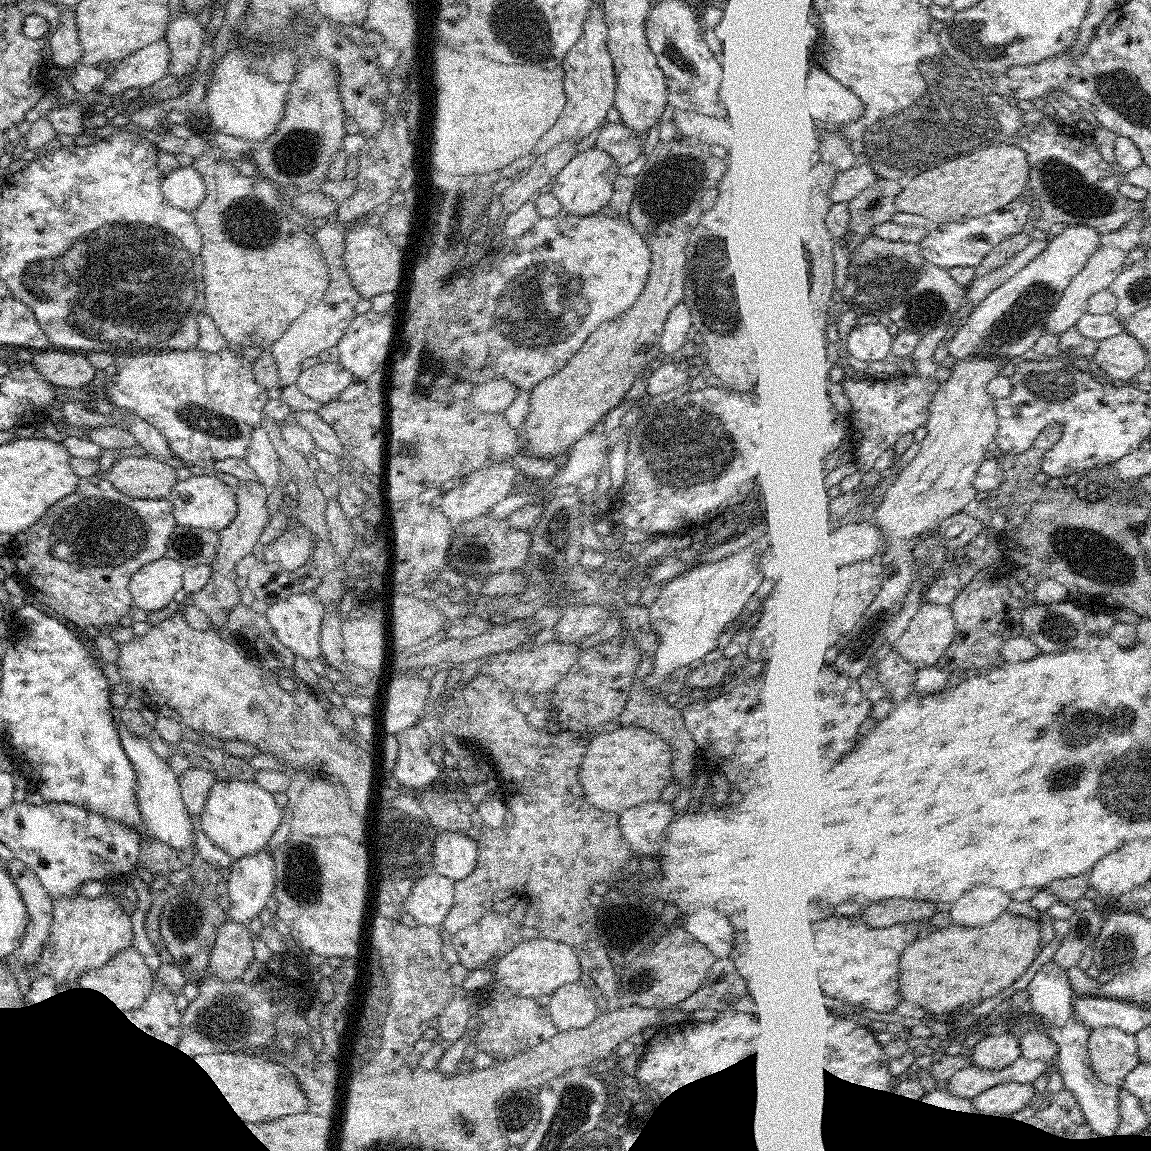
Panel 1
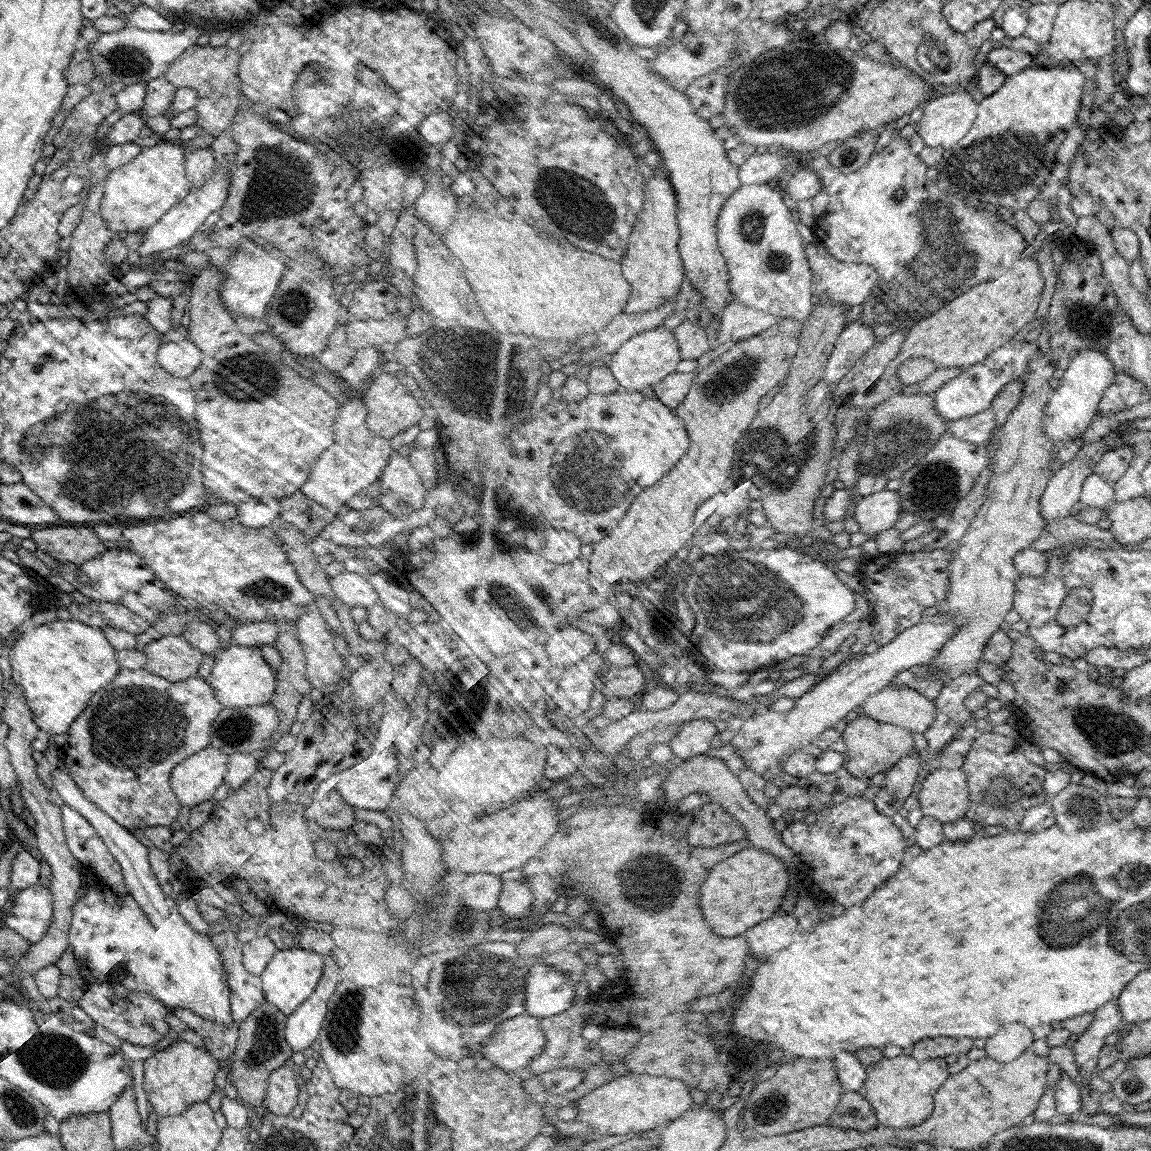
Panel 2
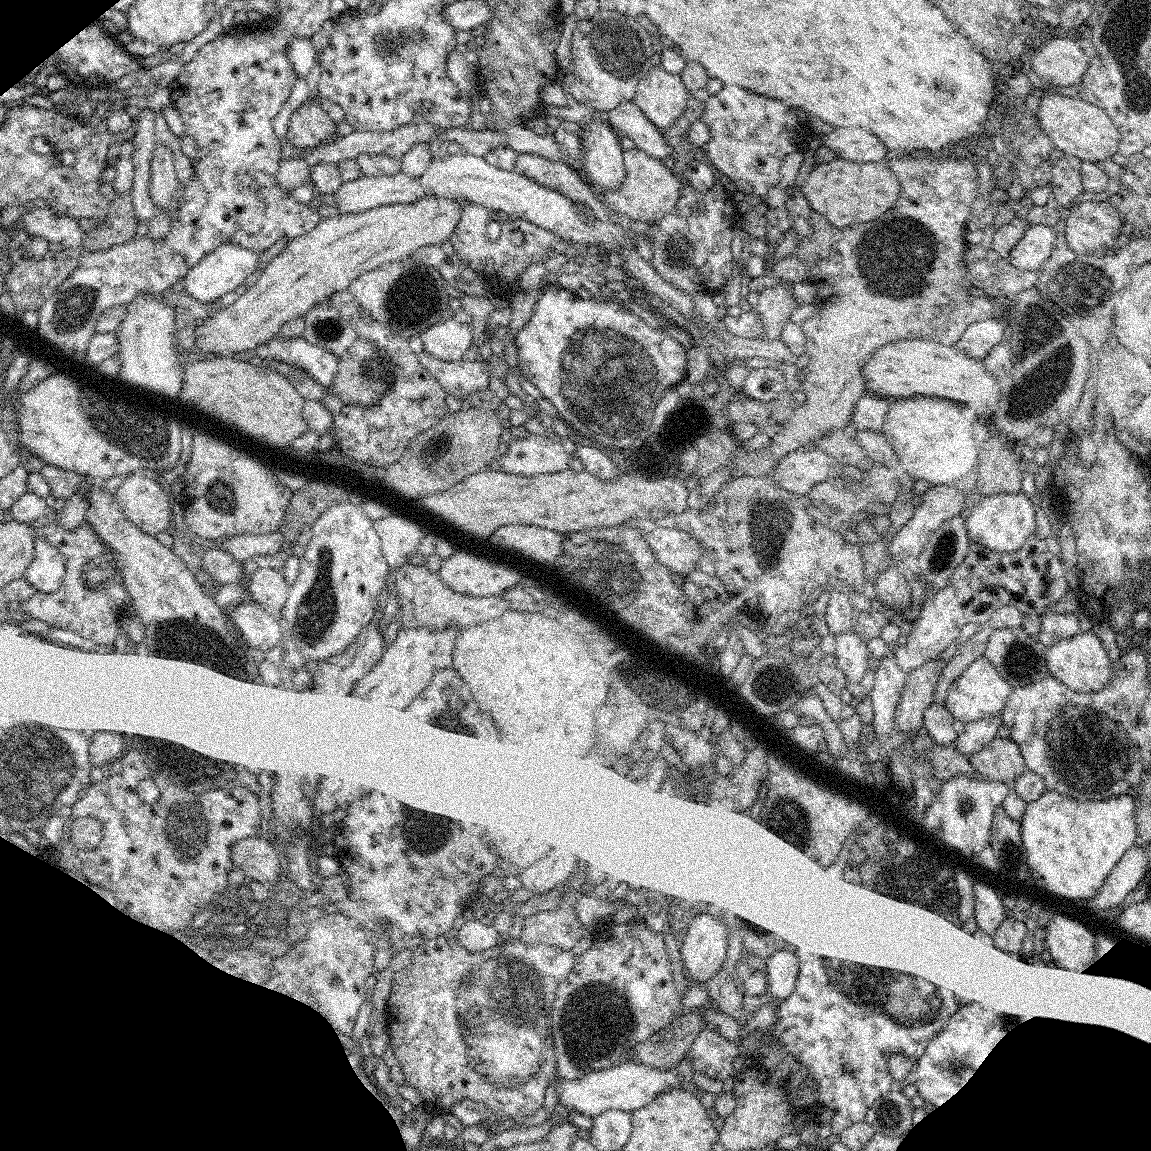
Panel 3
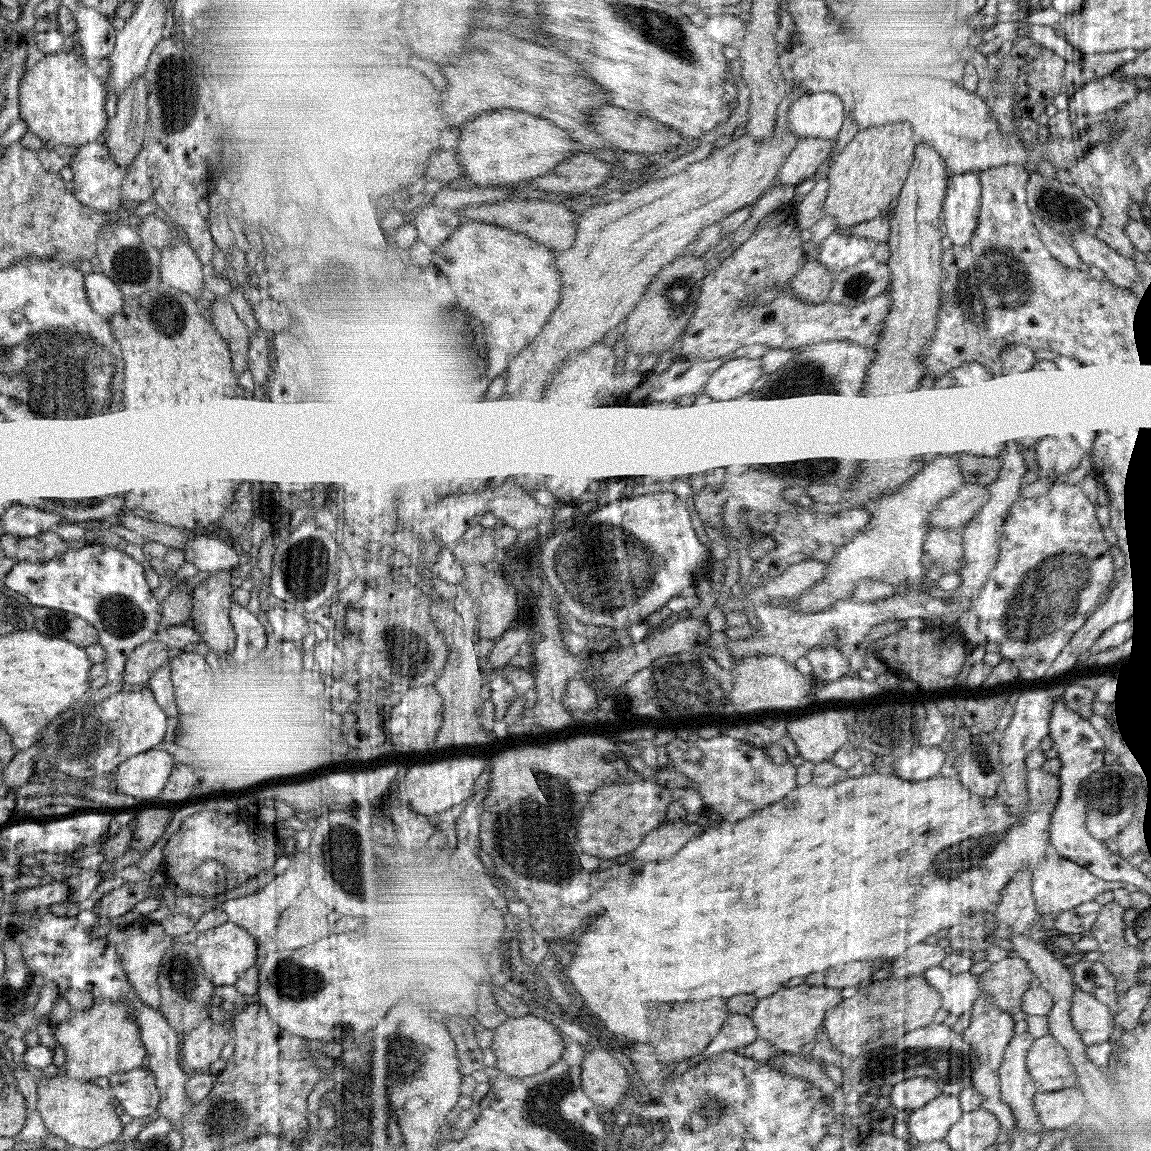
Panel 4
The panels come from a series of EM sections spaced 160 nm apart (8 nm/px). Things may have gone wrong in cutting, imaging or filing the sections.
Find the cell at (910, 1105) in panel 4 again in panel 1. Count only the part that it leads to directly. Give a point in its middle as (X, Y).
(996, 1052)

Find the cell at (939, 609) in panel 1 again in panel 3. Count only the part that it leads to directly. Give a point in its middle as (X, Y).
(660, 94)

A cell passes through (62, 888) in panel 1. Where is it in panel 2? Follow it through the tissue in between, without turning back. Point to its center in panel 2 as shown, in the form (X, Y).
(141, 1019)

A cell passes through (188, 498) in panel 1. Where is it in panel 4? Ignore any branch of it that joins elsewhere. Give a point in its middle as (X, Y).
(193, 683)

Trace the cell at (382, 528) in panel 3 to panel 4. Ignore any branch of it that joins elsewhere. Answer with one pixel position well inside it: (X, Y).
(641, 135)

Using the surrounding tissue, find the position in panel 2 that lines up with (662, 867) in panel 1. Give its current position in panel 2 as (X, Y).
(791, 990)

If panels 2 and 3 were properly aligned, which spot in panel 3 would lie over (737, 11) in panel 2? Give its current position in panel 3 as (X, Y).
(155, 845)

